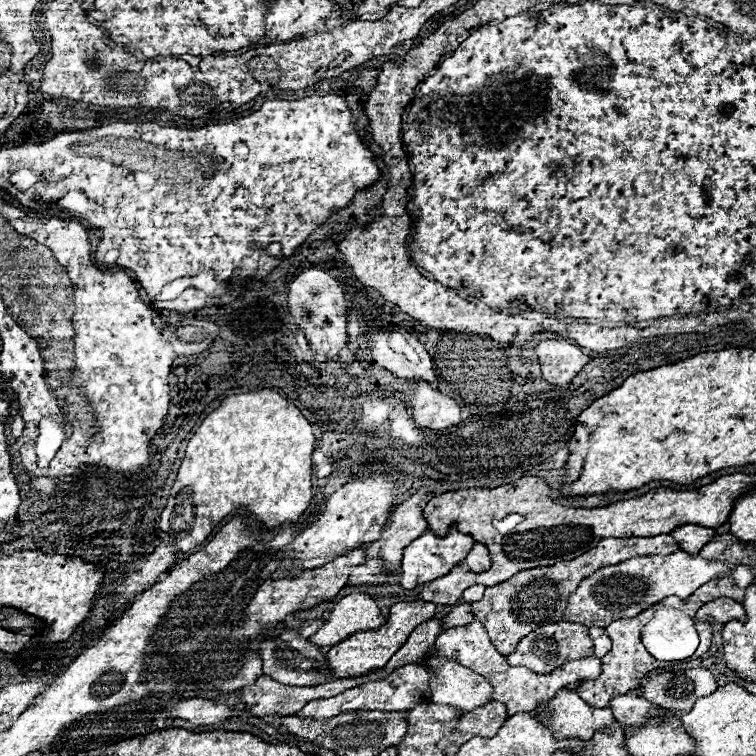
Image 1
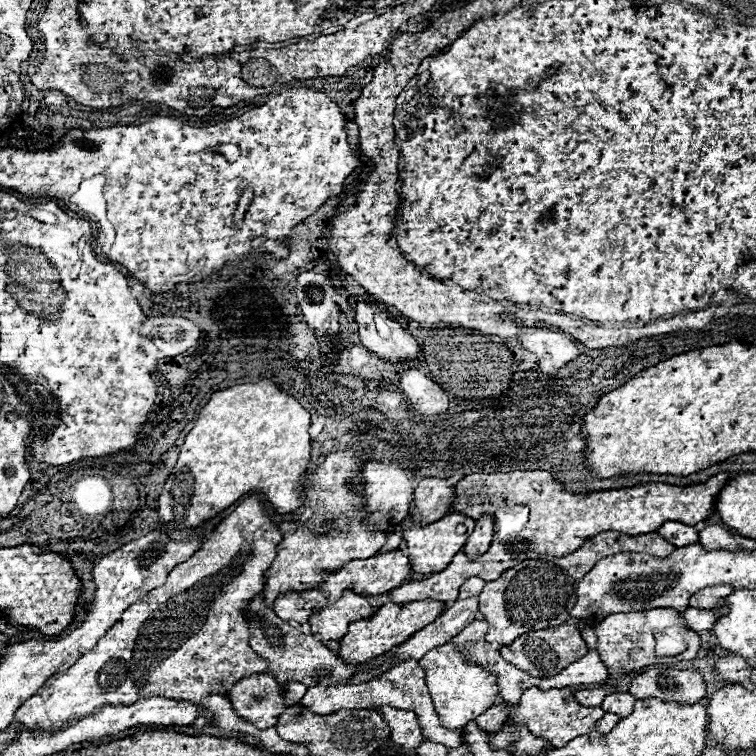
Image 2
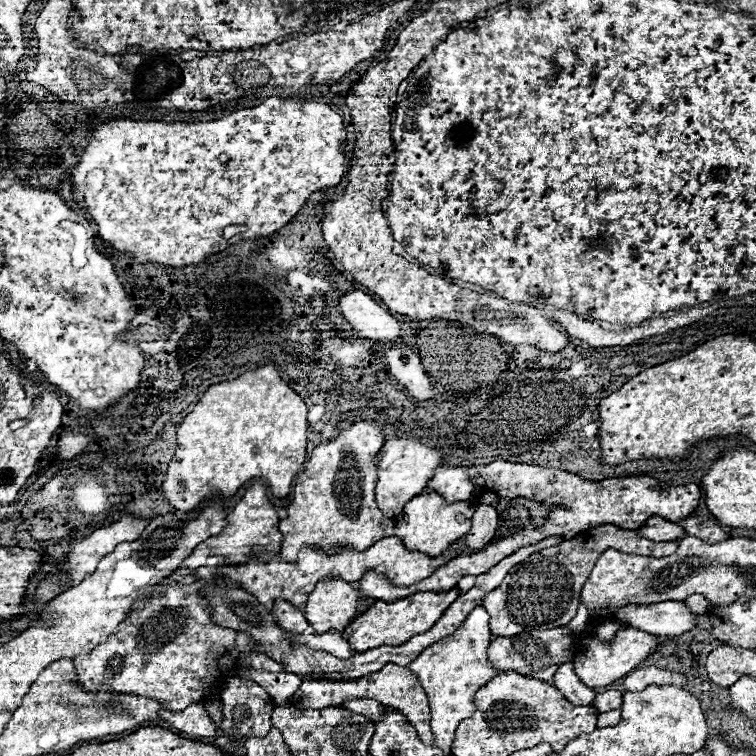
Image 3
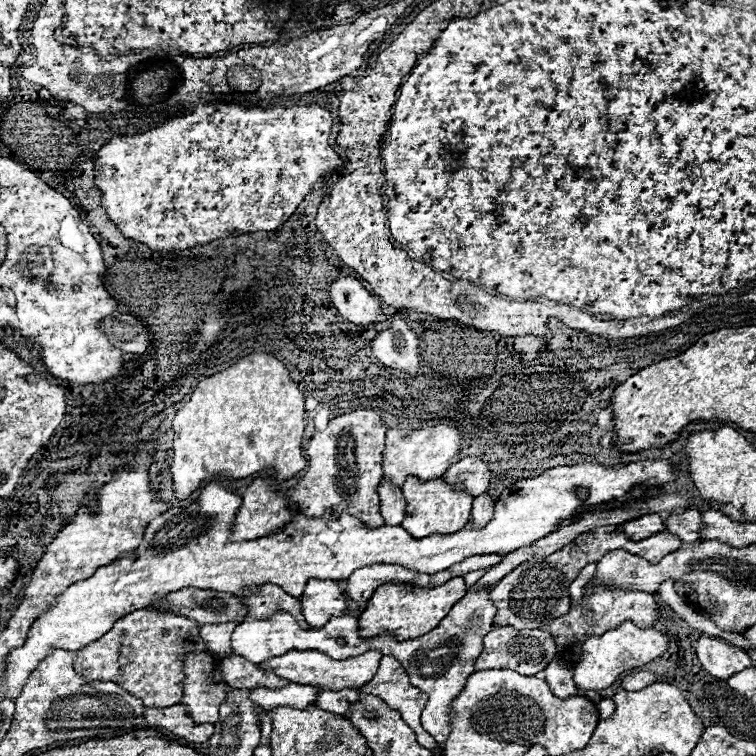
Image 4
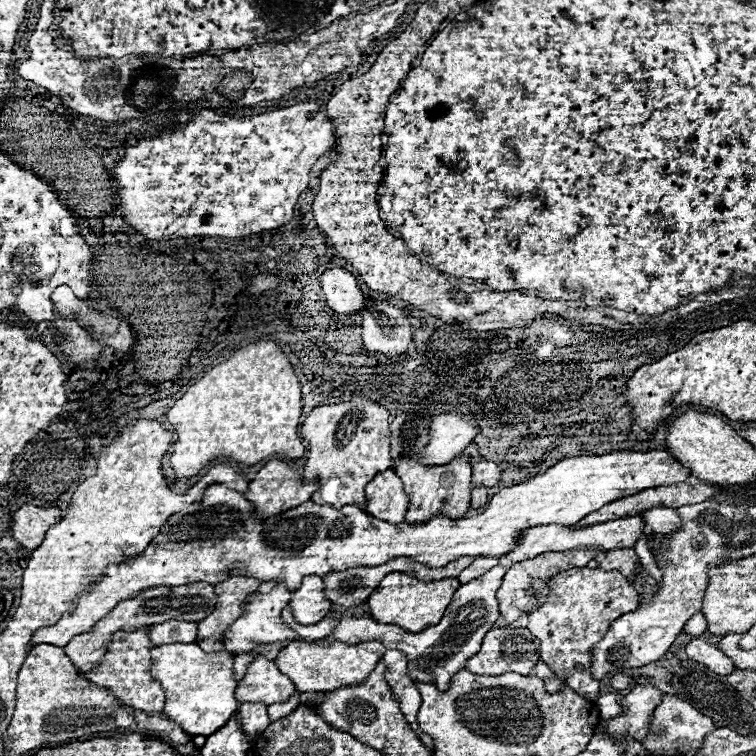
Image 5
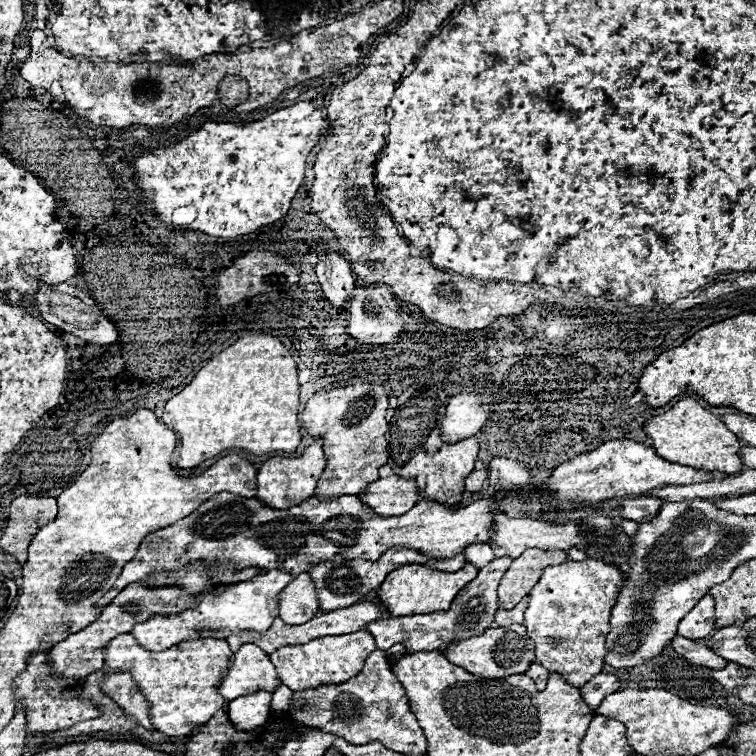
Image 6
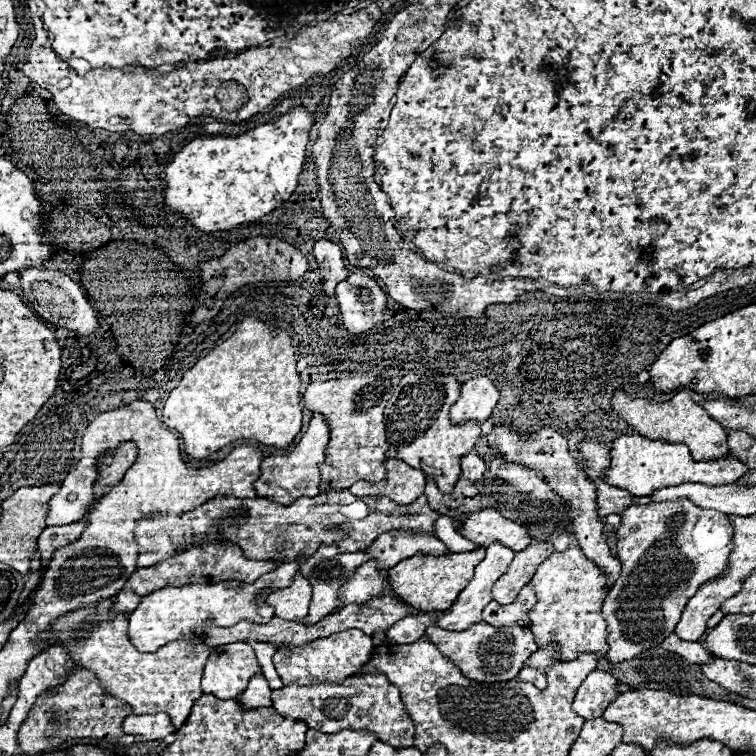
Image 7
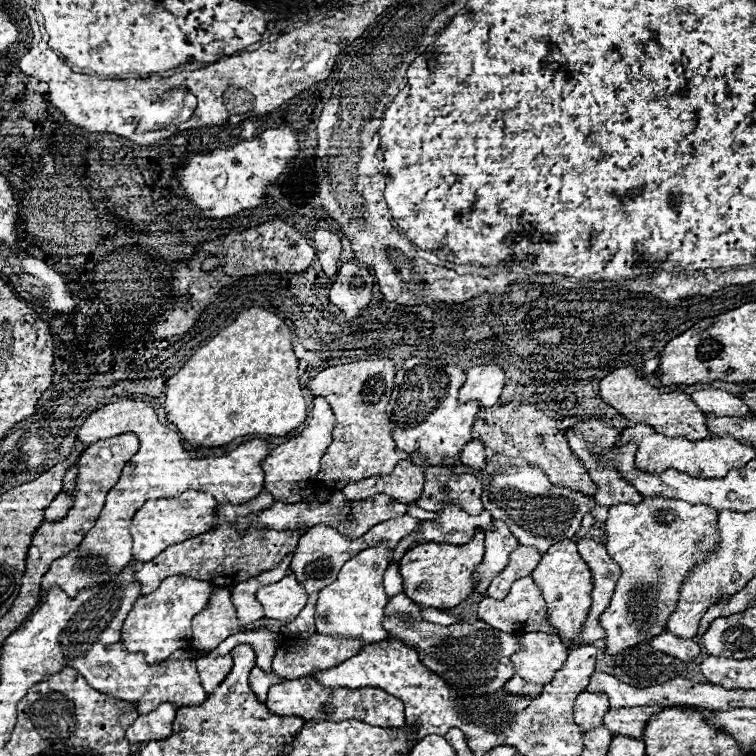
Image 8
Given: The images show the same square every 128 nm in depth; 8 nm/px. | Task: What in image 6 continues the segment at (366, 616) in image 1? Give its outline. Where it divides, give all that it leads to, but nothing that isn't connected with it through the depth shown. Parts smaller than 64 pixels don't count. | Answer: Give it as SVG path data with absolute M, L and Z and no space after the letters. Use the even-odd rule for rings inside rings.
M304 572L296 576L282 592L280 592L280 608L278 616L286 624L302 624L314 618L318 612L316 590L312 586L310 576Z

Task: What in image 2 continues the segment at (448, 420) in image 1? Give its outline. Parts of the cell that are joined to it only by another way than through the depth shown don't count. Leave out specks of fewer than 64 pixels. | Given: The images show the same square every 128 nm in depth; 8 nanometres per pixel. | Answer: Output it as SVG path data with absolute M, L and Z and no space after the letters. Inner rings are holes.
M408 364L400 370L400 388L420 416L434 416L446 412L448 408L448 396L444 390L414 364Z

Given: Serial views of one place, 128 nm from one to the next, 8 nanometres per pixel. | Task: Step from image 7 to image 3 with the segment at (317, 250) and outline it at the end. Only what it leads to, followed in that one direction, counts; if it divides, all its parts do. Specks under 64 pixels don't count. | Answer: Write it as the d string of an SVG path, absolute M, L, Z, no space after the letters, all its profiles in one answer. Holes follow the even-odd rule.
M348 290L340 296L342 316L362 338L392 342L400 340L400 322L362 290Z

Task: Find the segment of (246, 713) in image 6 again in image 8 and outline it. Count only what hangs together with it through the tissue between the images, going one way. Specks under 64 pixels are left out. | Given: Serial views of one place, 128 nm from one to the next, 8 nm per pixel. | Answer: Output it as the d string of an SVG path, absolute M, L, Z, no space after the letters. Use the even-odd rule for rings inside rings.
M254 666L250 670L250 686L252 686L252 690L254 690L254 694L258 696L260 702L266 702L268 688L274 686L274 684L278 684L278 682L284 682L284 678L278 676L278 674L274 674L274 672L264 672L258 666Z

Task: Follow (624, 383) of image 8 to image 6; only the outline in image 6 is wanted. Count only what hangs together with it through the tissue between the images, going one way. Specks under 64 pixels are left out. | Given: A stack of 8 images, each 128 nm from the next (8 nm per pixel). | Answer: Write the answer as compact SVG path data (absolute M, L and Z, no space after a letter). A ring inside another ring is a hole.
M682 398L668 412L648 418L642 430L652 440L652 446L658 450L658 454L662 454L662 458L670 462L682 462L684 466L704 468L722 474L736 474L742 470L742 460L738 456L738 438L718 416L704 410L694 398Z

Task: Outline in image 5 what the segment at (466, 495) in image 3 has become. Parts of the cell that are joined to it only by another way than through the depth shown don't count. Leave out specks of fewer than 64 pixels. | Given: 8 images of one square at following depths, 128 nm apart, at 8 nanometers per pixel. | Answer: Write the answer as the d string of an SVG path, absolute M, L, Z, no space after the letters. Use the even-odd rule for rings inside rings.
M472 458L472 486L496 486L502 476L502 466L484 460L484 458Z

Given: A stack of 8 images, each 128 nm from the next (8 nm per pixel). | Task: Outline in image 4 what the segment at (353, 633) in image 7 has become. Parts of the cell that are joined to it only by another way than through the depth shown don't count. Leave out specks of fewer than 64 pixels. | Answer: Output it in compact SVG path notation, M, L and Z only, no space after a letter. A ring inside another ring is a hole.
M294 650L294 652L286 652L286 656L274 656L270 658L270 662L262 662L260 666L272 670L276 676L288 682L310 684L310 686L318 686L320 690L344 690L344 688L362 688L366 682L370 682L370 678L374 678L380 666L380 658L382 658L380 650L370 650L360 656L352 656L344 660L334 660L318 650Z

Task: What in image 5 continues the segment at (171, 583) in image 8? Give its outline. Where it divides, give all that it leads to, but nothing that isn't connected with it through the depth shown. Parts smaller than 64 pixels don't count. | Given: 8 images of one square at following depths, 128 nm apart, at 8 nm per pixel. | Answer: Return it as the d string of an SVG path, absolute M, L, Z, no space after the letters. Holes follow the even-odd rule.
M274 580L262 582L258 586L258 590L246 598L240 618L236 618L228 626L228 630L224 634L226 650L238 654L238 652L254 652L258 644L268 644L268 642L272 644L272 642L282 642L282 640L294 642L296 640L294 630L290 630L286 624L282 624L282 618L280 618L286 598L290 598L290 590L284 584L278 584ZM166 620L162 624L154 624L148 630L150 640L154 646L158 644L190 644L196 640L198 632L198 622L180 622L180 620Z

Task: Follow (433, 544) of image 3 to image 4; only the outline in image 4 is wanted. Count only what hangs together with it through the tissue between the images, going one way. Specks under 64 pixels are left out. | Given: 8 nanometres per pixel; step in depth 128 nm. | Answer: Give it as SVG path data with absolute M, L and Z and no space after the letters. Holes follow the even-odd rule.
M408 476L402 484L402 492L406 498L406 520L402 522L402 528L406 528L414 538L424 538L426 534L452 534L454 530L462 530L466 522L470 520L472 510L472 496L466 494L466 490L454 490L450 484L446 484L442 478L420 482L418 478Z

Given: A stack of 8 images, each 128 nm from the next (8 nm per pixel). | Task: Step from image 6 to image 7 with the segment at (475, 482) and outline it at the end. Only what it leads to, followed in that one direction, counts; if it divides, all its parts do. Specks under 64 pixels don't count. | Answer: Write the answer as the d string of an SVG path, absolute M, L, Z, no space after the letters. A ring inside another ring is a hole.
M472 450L462 458L462 476L470 480L480 480L486 472L486 462Z

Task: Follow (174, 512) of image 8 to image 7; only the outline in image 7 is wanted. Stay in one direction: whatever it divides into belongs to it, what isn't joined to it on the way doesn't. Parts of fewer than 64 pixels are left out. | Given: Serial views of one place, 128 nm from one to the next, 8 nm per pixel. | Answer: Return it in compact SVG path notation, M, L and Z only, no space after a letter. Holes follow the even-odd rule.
M340 490L340 492L322 492L314 498L300 498L296 502L292 502L290 506L282 506L282 504L274 504L272 500L266 498L254 498L254 500L238 500L234 496L216 496L206 500L202 506L184 512L184 514L160 514L160 516L150 516L150 518L142 518L136 522L134 534L136 534L136 542L138 542L138 568L142 566L150 566L150 564L158 564L170 556L174 556L176 552L182 552L186 546L196 546L208 540L232 540L236 542L246 558L274 558L274 560L282 560L282 562L294 562L298 558L298 554L314 554L316 548L324 542L324 544L336 544L340 546L344 552L358 552L364 550L366 546L370 546L374 542L374 538L386 530L392 528L400 528L400 530L422 530L422 532L430 532L434 534L434 520L438 518L438 514L428 506L426 496L420 496L416 502L408 504L408 506L398 506L396 502L392 502L390 498L358 498L352 496L348 490Z

